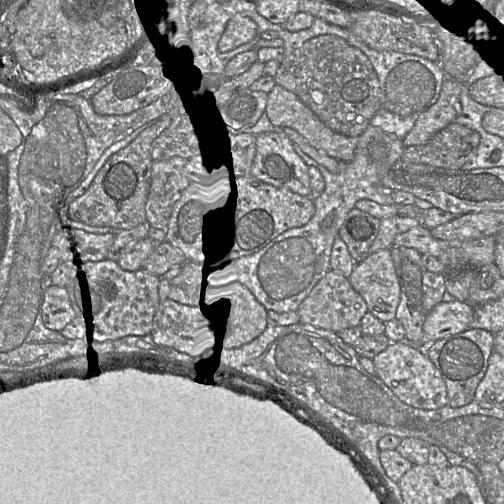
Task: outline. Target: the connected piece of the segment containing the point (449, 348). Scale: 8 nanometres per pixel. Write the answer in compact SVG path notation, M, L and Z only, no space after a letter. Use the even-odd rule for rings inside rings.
M473 328L437 340L425 348L427 356L446 384L448 406L465 406L474 399L476 388L488 368L488 360L493 349L494 334L487 330Z

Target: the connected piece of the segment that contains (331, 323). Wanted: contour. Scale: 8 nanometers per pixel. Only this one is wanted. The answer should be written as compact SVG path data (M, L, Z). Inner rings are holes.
M333 270L318 281L297 309L300 323L335 333L359 326L367 312L368 308L364 298L353 288L349 278Z

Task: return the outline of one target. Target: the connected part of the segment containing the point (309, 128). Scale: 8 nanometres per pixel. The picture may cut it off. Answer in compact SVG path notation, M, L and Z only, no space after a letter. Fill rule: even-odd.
M278 84L267 94L264 113L275 127L289 127L296 130L313 147L338 160L350 162L354 158L358 137L349 137L333 131L296 94Z

